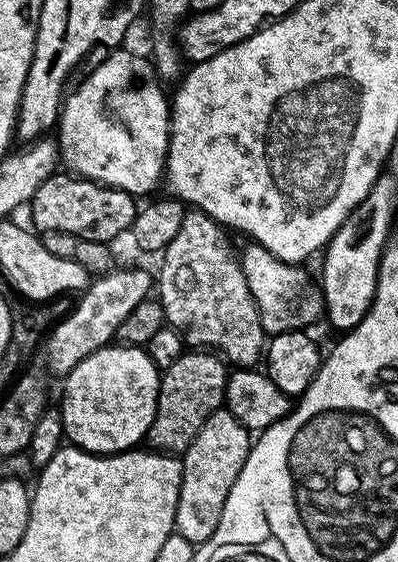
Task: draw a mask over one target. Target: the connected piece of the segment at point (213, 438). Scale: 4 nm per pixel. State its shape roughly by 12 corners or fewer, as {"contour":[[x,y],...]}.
{"contour":[[226,407],[181,455],[174,532],[204,545],[253,437]]}

